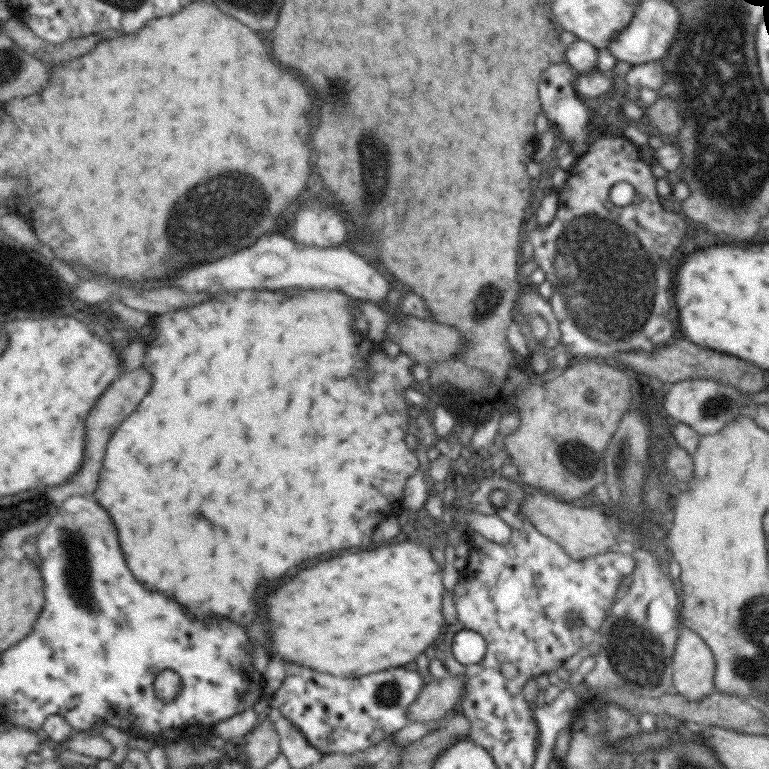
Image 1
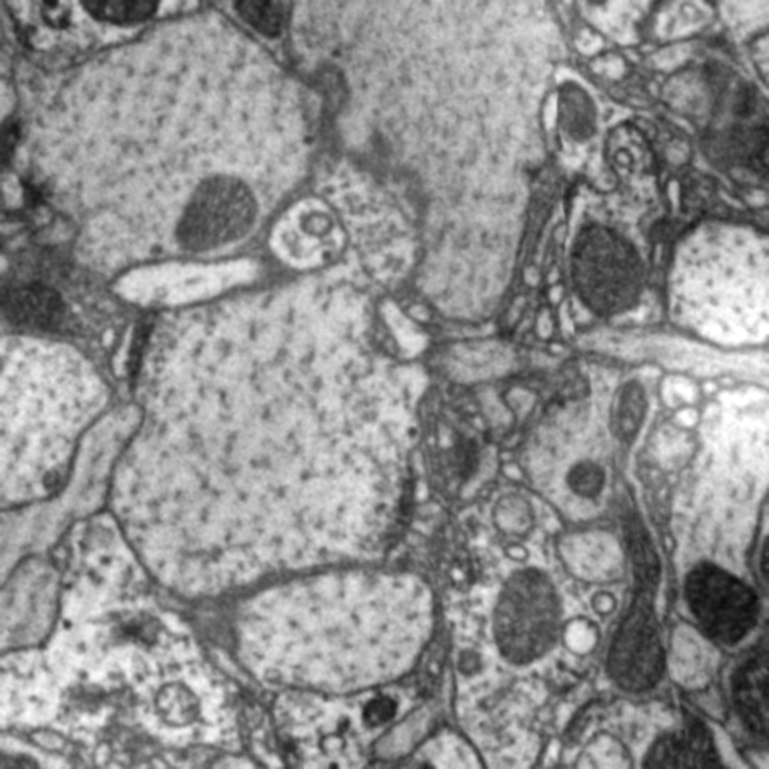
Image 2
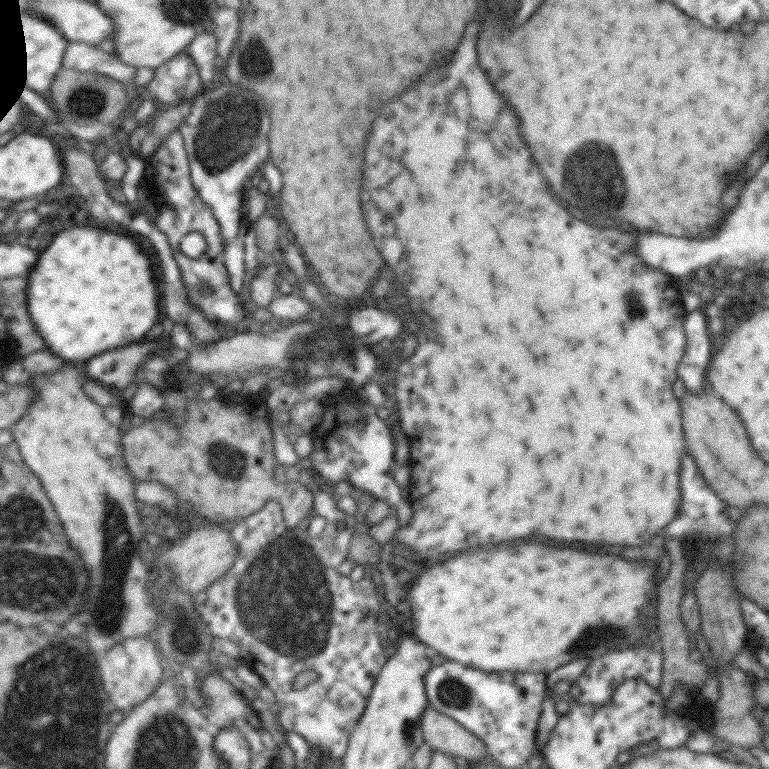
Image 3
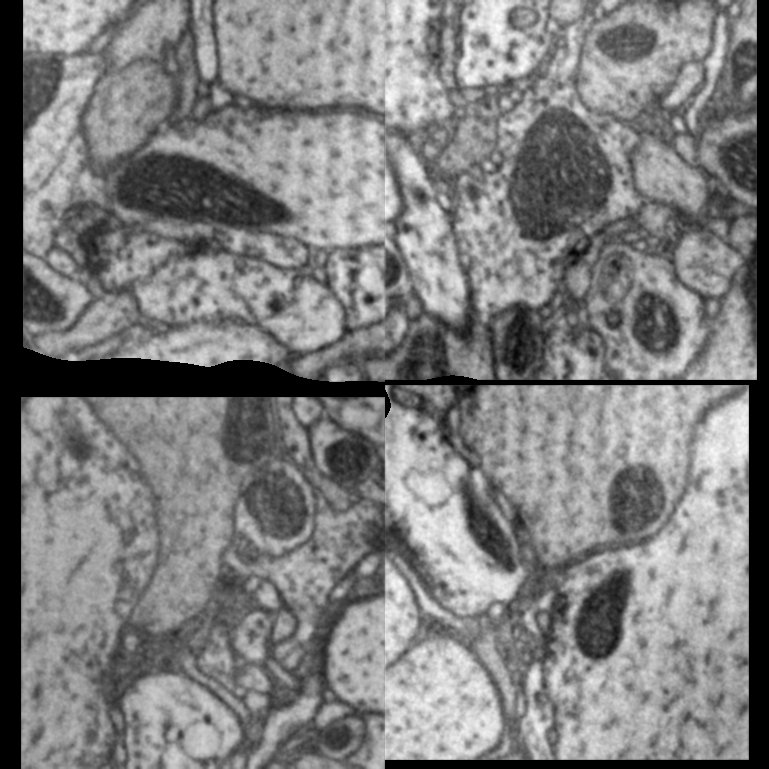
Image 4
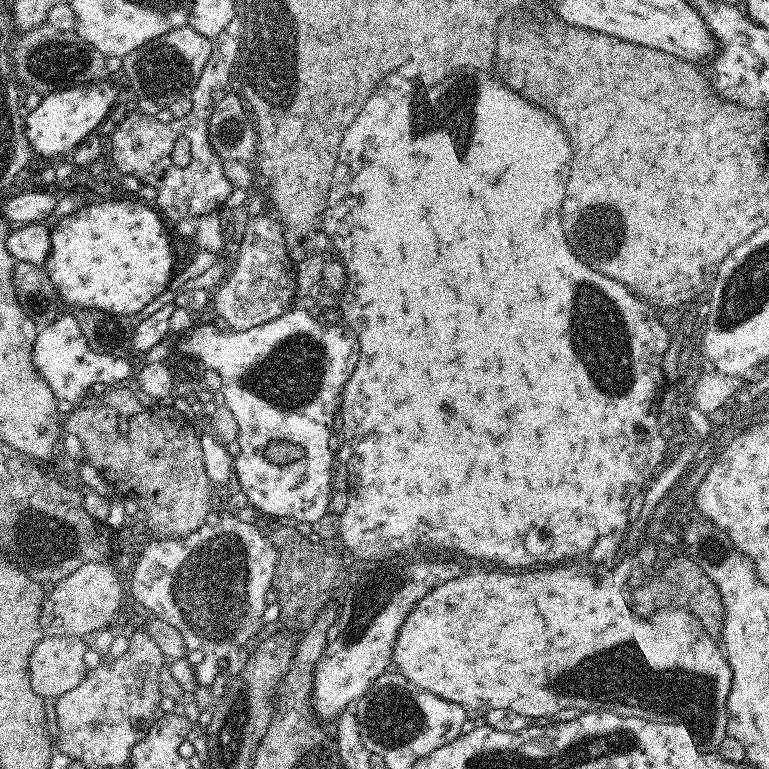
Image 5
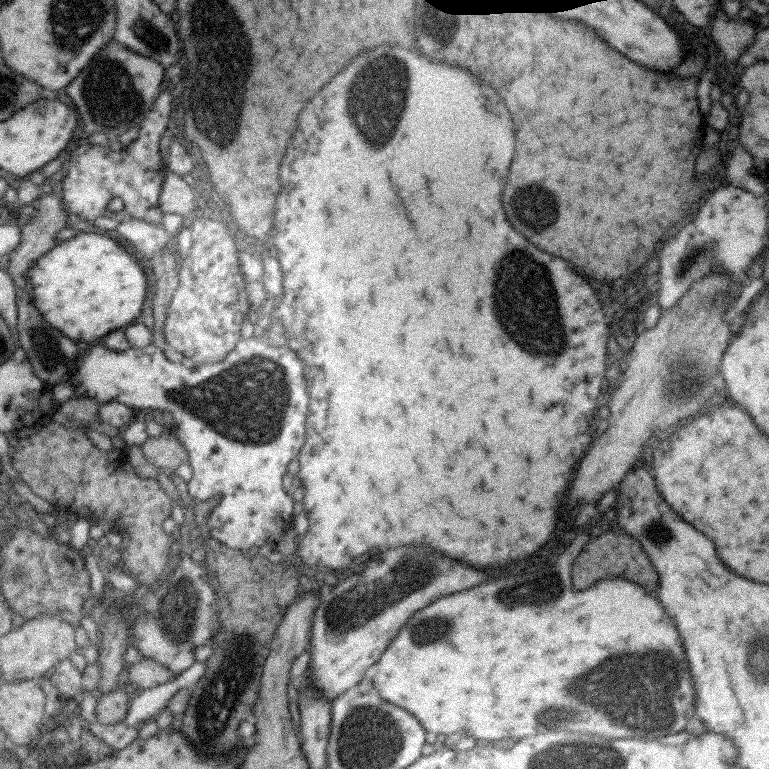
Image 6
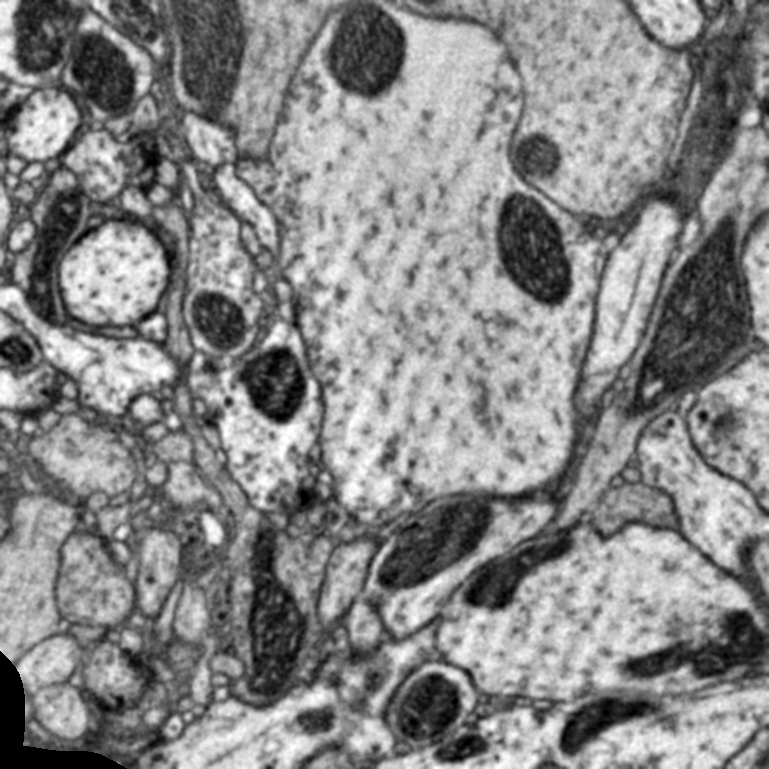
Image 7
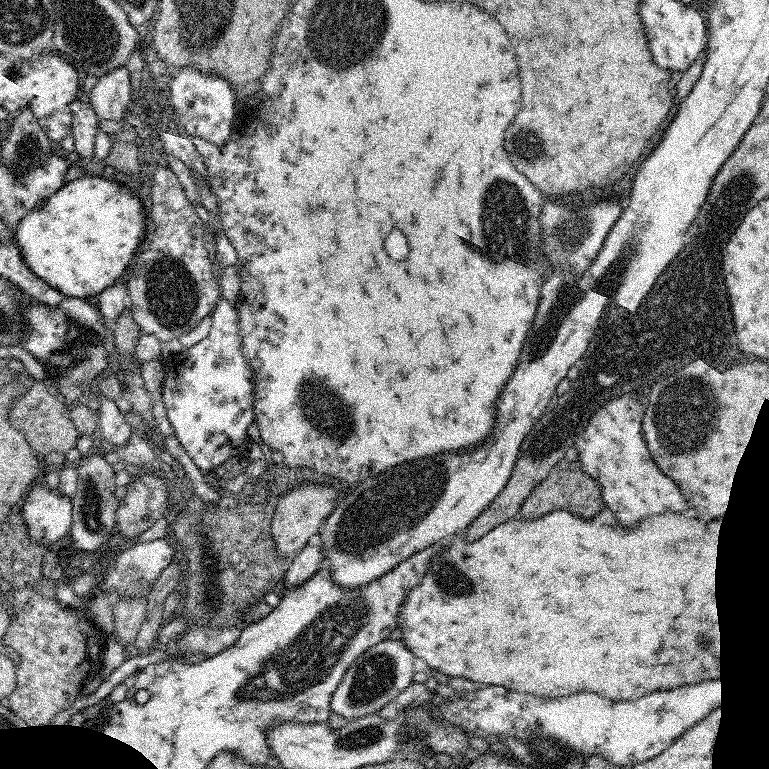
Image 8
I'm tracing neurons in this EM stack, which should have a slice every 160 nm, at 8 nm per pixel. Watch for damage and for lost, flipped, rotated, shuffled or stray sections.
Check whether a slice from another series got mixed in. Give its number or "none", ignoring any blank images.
none

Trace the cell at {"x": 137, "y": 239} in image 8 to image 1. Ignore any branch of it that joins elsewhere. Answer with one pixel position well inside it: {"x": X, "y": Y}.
{"x": 744, "y": 300}

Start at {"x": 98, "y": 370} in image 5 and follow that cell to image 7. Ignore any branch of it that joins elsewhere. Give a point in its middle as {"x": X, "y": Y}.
{"x": 33, "y": 393}

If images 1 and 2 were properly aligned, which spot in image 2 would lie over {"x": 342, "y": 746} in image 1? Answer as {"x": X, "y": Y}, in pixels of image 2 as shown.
{"x": 345, "y": 759}

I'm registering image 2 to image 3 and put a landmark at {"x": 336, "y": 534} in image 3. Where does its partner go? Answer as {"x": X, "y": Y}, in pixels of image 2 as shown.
{"x": 485, "y": 552}

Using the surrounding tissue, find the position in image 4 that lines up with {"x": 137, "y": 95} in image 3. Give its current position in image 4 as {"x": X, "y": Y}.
{"x": 367, "y": 466}

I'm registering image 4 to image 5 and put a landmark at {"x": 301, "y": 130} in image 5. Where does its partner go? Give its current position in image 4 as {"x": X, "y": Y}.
{"x": 206, "y": 492}

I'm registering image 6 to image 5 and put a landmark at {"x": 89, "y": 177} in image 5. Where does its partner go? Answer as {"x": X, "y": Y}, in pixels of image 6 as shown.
{"x": 43, "y": 208}

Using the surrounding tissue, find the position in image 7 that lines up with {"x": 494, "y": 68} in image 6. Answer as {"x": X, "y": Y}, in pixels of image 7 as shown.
{"x": 493, "y": 27}

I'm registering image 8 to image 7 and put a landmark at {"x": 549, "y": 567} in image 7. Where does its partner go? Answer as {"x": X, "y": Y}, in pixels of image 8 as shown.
{"x": 489, "y": 550}

